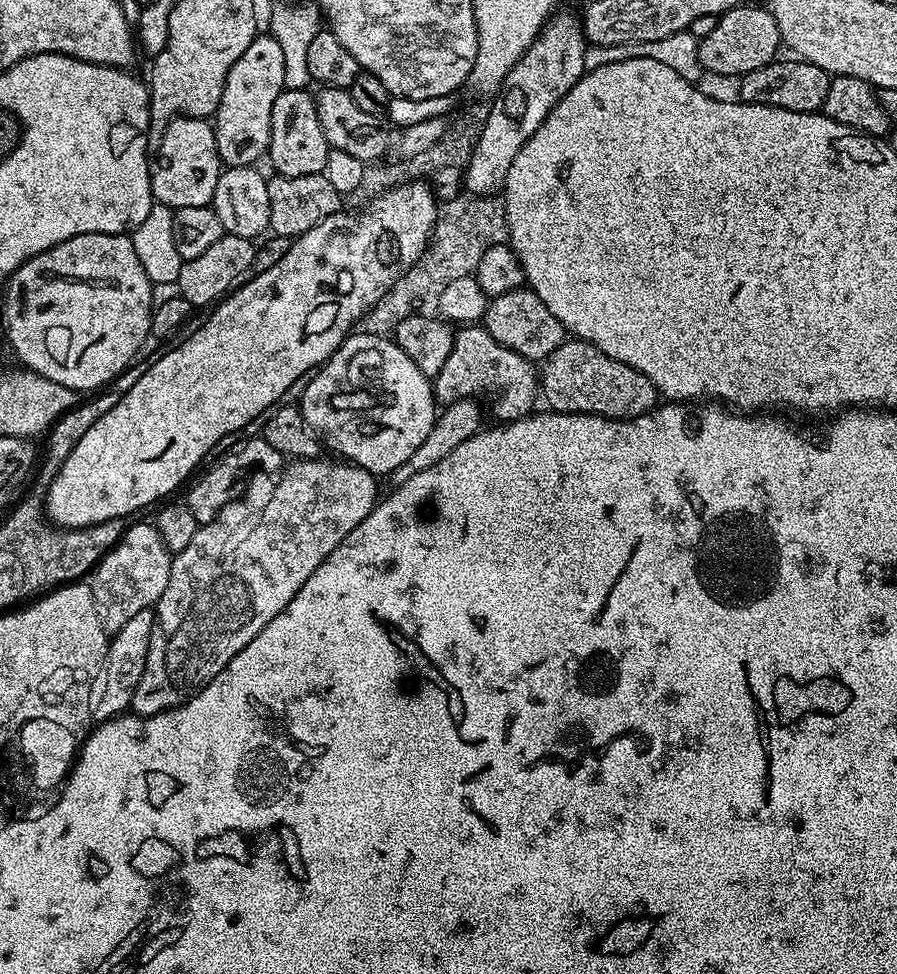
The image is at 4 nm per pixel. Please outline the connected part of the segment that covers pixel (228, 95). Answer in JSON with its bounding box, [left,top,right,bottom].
[214,34,286,168]

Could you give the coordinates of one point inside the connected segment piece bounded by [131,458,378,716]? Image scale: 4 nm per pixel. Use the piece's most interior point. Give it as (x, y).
(242, 569)

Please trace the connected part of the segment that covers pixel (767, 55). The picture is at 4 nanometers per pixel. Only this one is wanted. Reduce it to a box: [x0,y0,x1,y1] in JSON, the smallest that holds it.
[698,2,781,78]

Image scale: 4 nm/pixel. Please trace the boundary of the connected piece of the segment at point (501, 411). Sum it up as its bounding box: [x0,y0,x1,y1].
[434,326,538,421]

